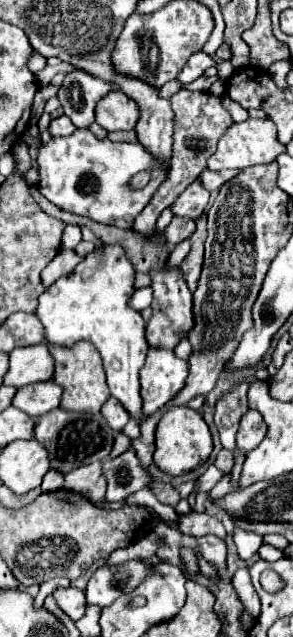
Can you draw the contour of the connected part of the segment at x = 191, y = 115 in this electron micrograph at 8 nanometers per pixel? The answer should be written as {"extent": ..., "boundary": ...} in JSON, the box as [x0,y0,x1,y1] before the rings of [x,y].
{"extent":[133,89,233,233],"boundary":[[[181,89],[171,97],[171,105],[175,111],[175,133],[173,133],[173,157],[171,157],[171,171],[167,181],[155,191],[151,203],[141,211],[141,215],[135,219],[133,229],[139,233],[151,233],[155,231],[155,221],[163,209],[167,209],[179,193],[187,189],[189,183],[193,183],[201,171],[207,167],[207,159],[215,153],[219,135],[223,135],[225,127],[233,123],[231,115],[223,109],[221,101],[211,93],[199,93],[199,91],[187,91]]]}

